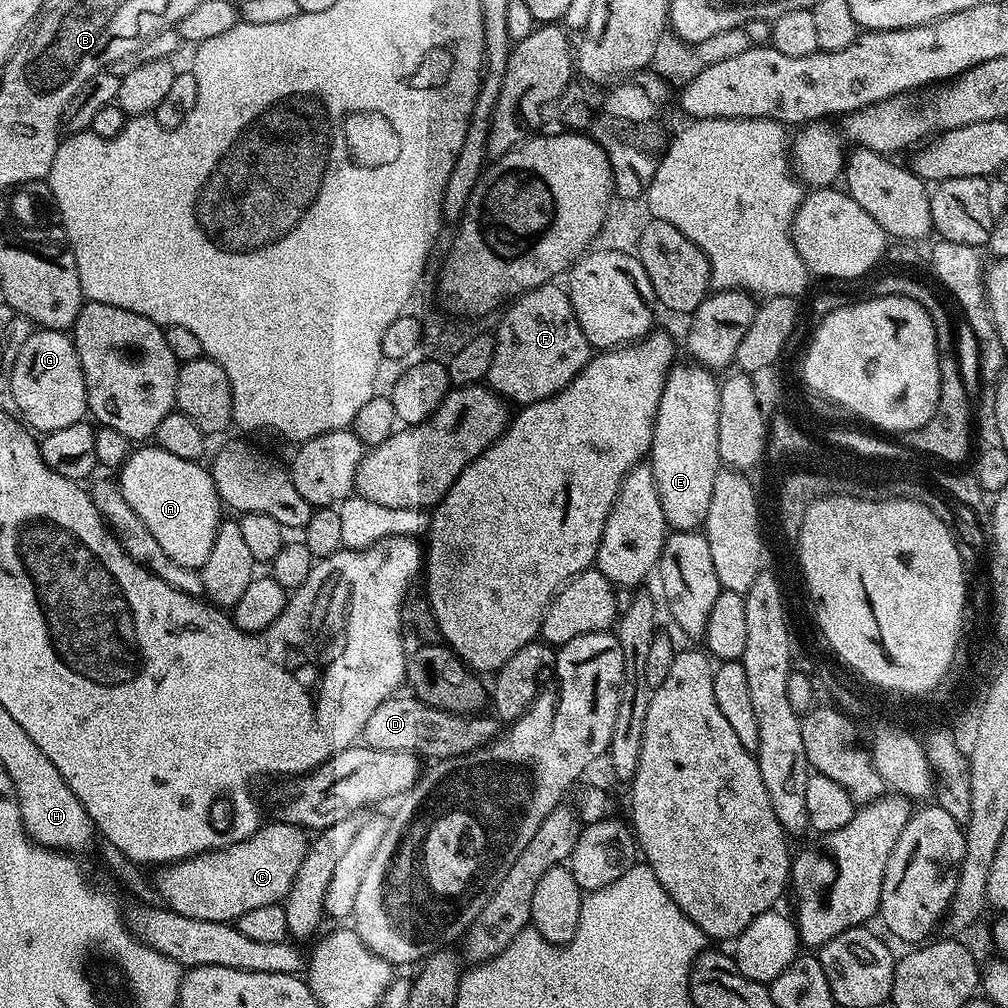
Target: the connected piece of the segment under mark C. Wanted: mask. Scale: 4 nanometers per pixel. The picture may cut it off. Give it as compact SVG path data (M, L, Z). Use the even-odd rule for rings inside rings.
M265 823L253 836L237 844L229 844L226 848L194 856L191 860L179 860L176 864L161 867L157 871L160 873L157 874L156 880L154 878L154 888L159 899L173 912L186 918L223 924L239 920L242 914L246 914L246 910L258 910L258 906L281 903L294 882L294 874L298 874L298 868L302 866L302 858L306 858L310 836L298 825L275 823Z

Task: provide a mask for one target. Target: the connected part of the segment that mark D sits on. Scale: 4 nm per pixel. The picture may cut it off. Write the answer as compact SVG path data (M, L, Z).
M397 694L370 714L362 738L365 745L380 751L408 751L429 760L460 757L488 744L501 733L499 720L484 715L446 712L430 707L410 694Z

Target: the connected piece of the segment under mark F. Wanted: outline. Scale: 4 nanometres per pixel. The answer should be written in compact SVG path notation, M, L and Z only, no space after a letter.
M544 284L515 297L503 309L504 317L494 329L496 349L486 384L509 405L533 404L558 394L588 365L588 339L582 334L582 326L578 326L567 291L558 285Z

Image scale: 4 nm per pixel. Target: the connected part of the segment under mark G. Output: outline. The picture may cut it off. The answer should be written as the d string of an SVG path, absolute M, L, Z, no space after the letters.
M45 328L33 331L32 336L26 338L26 346L18 350L18 358L14 362L11 396L23 423L40 434L62 430L62 426L74 426L85 419L88 395L76 344L68 332Z

